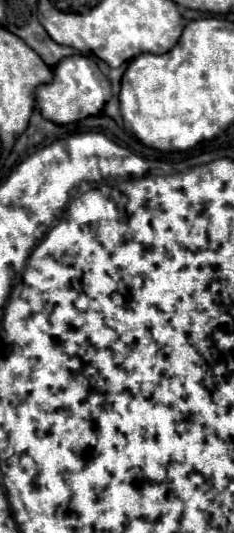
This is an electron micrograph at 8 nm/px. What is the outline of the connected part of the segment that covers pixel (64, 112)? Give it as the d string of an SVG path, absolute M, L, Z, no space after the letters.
M73 55L73 57L65 57L53 71L55 71L55 79L47 85L37 87L37 105L45 119L57 125L67 125L67 123L75 123L79 119L101 113L107 99L111 97L111 85L97 69L95 61L91 67L89 57Z

